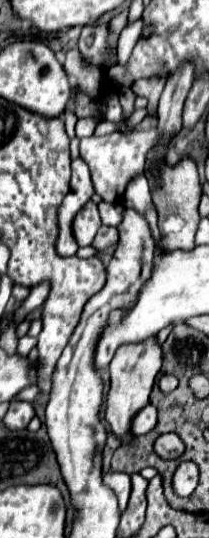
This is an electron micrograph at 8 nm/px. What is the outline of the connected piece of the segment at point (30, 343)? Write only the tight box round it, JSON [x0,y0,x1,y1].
[17,335,37,356]

